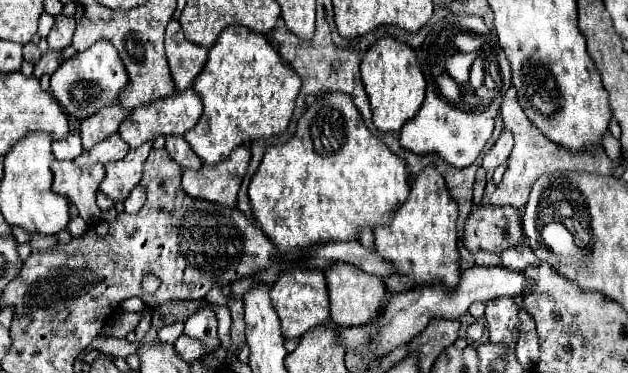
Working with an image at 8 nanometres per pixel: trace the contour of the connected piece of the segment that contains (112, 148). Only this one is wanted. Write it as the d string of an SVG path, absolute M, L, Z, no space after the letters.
M112 134L104 142L96 144L92 150L86 150L80 154L80 158L74 160L76 166L92 166L92 164L106 164L122 160L128 154L128 144L120 138L120 134Z

